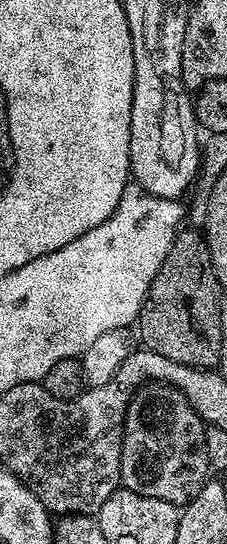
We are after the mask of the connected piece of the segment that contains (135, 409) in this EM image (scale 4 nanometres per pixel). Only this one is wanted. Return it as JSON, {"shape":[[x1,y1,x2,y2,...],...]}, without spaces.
{"shape":[[162,382,144,384,127,403,123,440,119,443,120,485,145,498,161,498,161,502,169,502,176,506,187,504,203,489,209,479,209,465,205,450,206,437,207,428,203,419,197,414,197,410,193,410,193,406,189,406,181,390]]}

